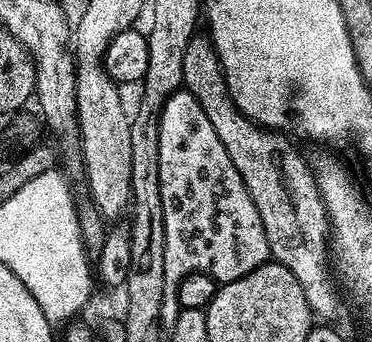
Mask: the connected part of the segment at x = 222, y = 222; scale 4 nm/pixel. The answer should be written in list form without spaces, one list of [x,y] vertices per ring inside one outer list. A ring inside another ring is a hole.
[[[176,91],[164,103],[158,119],[158,178],[164,225],[164,283],[177,289],[189,273],[209,273],[215,282],[225,283],[250,273],[270,257],[268,241],[262,234],[258,212],[246,194],[238,173],[224,151],[224,145],[191,93]]]

